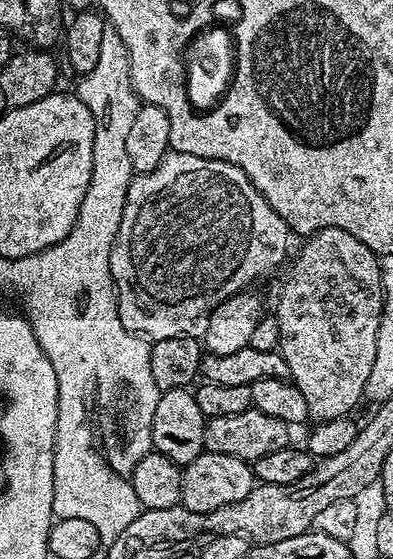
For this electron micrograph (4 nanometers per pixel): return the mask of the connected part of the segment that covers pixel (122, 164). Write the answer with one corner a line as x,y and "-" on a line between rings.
107,27
104,28
101,35
101,55
93,67
93,71
82,74
78,78
79,89
77,96
89,111
95,120
95,134
93,135
93,171
89,179
89,187
85,191
85,199
81,199
79,204
79,214
77,215
69,235
63,241
56,245
50,245
40,253
35,253
35,261
31,261
31,315
26,318
31,324
33,335
37,335
37,343
40,343
41,349
45,352
46,358
53,366
58,385
58,415
55,424
55,450
53,451
53,514
58,519
83,519
86,523
91,523
94,529
94,536
100,537
103,543
110,543
137,519
141,511
137,491
133,491
131,482
131,472
137,467
137,463
144,455
152,452
151,427
153,425
153,411
157,409
159,395
161,390
157,383
153,383
153,371
149,367
151,358
152,342
148,338
129,331
123,326
123,321
119,318
119,302
115,296
115,280
111,277
111,248
115,242
115,236
121,223
121,215
125,207
127,198
127,189
131,185
133,170
129,163
129,155
125,151
125,139
129,136
129,130
133,128
133,119
137,115
141,104
135,95
135,89
131,85
131,72
129,71
129,55
125,43
121,43
121,35
117,35
115,30

